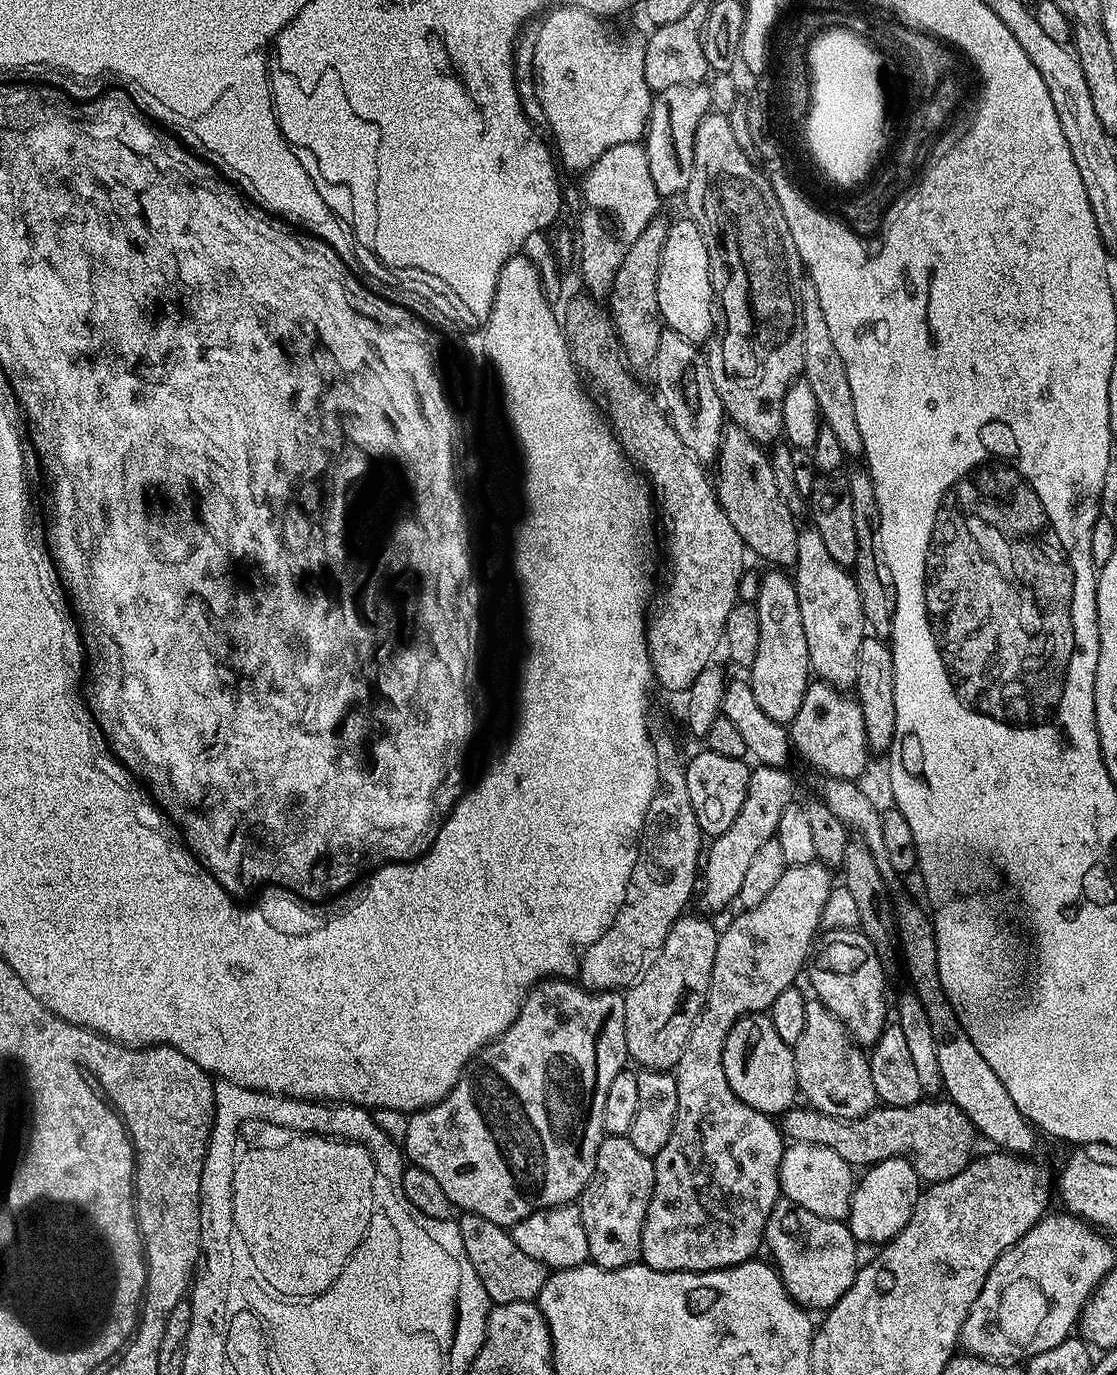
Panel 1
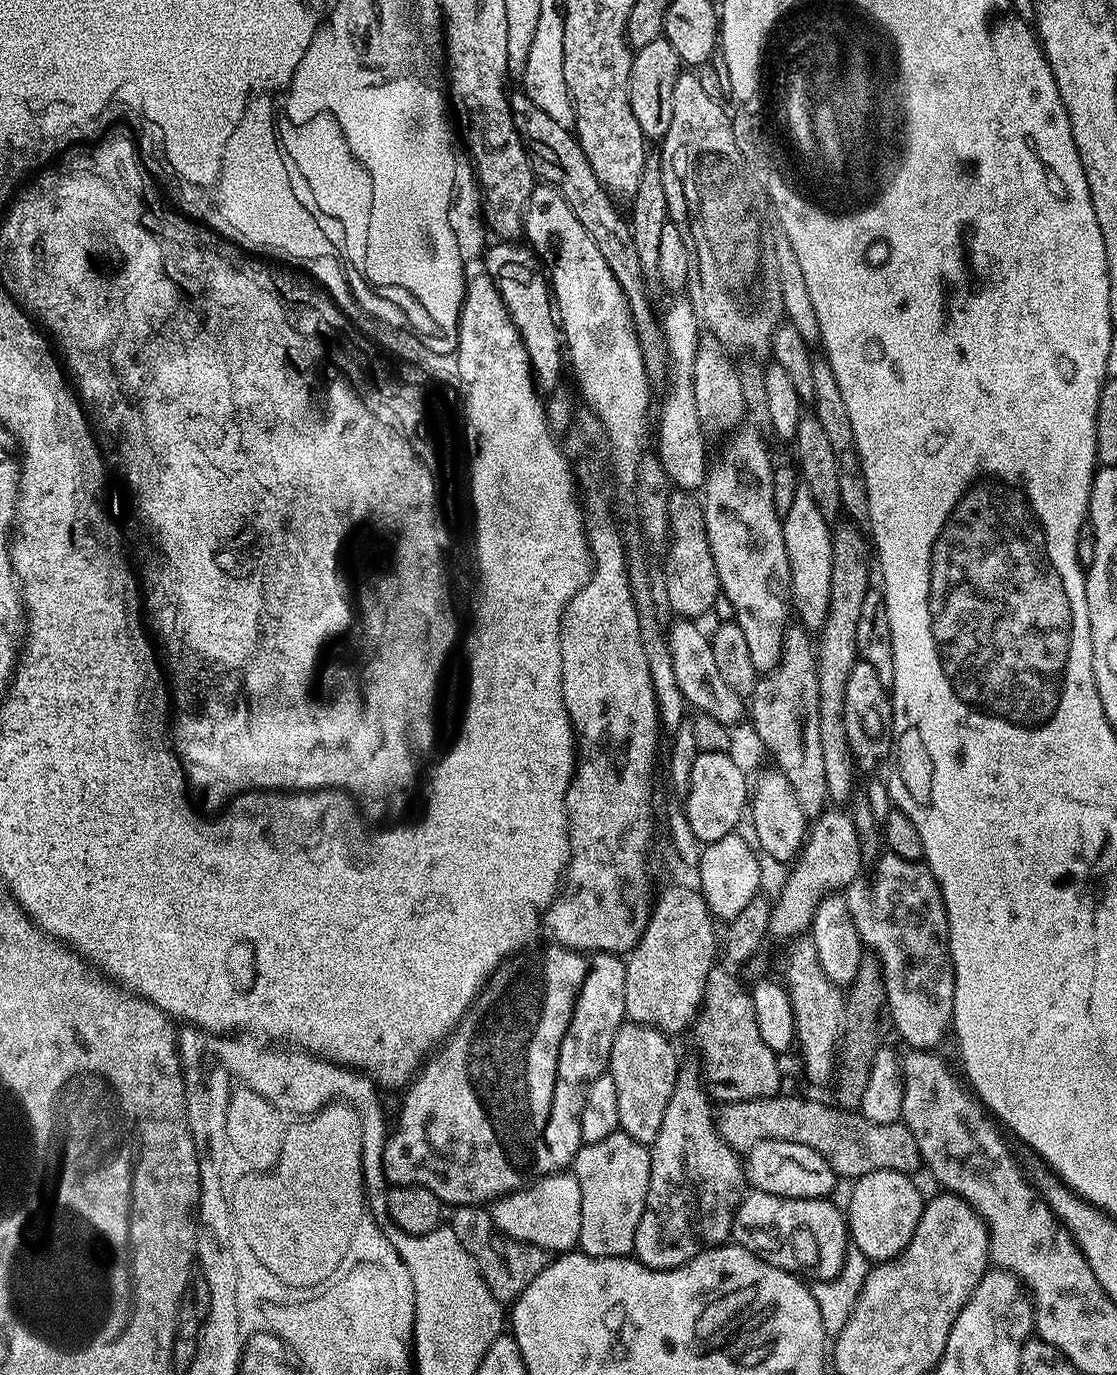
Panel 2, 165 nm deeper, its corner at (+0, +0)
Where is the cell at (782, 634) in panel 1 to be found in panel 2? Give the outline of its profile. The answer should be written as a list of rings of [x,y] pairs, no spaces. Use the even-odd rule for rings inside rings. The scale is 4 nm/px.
[[[740,426],[735,429],[727,438],[728,441],[720,448],[720,453],[707,465],[707,476],[704,479],[702,487],[702,507],[704,510],[704,525],[706,526],[706,534],[708,535],[708,541],[710,542],[710,554],[714,558],[714,566],[716,567],[716,573],[718,574],[718,582],[720,583],[720,591],[723,599],[728,599],[730,607],[736,611],[734,616],[734,623],[738,626],[742,626],[742,635],[746,638],[746,646],[750,646],[750,662],[754,662],[757,673],[763,674],[769,672],[780,661],[780,655],[782,654],[782,646],[784,645],[784,633],[789,627],[790,621],[788,621],[788,612],[790,616],[790,589],[792,583],[790,582],[790,562],[786,558],[786,542],[784,541],[784,535],[782,534],[782,517],[776,513],[774,504],[774,461],[772,462],[772,456],[768,453],[768,448],[764,445],[764,440],[759,431],[755,427]]]

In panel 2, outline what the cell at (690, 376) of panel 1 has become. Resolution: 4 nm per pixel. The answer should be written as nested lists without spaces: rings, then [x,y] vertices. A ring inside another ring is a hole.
[[[517,92],[516,95],[513,93],[509,99],[515,128],[527,143],[528,158],[535,177],[559,189],[566,198],[567,204],[574,210],[578,222],[581,222],[586,232],[594,238],[598,250],[601,251],[610,270],[614,272],[614,276],[618,279],[628,299],[628,308],[639,338],[640,349],[643,352],[644,369],[647,371],[648,379],[652,382],[663,381],[667,377],[669,364],[663,329],[659,317],[656,318],[650,304],[648,281],[640,266],[629,221],[619,216],[611,193],[594,174],[580,146],[580,141],[576,139],[573,131],[559,126],[550,114],[543,113],[523,92]]]

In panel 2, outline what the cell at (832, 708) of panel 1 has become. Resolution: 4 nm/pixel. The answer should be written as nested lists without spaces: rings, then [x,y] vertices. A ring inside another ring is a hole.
[[[857,662],[846,682],[844,725],[848,731],[848,745],[857,769],[876,768],[892,754],[892,701],[889,689],[882,686],[874,666]]]

